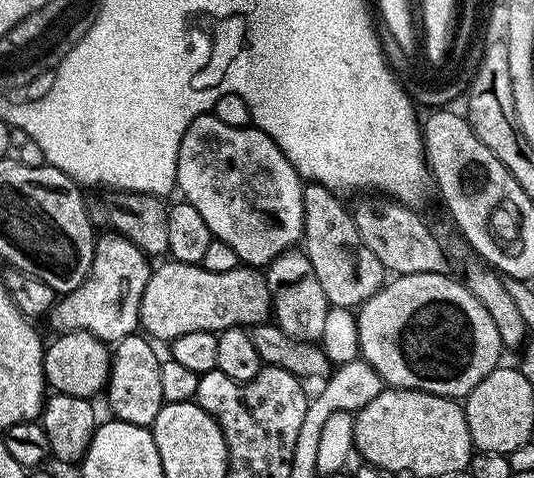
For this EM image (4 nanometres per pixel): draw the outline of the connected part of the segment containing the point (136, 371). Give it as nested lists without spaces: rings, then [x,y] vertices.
[[[135,333],[113,344],[110,357],[110,380],[106,382],[104,400],[110,406],[113,418],[153,428],[156,413],[162,408],[164,393],[160,386],[162,359],[154,352],[155,344],[145,334]]]

